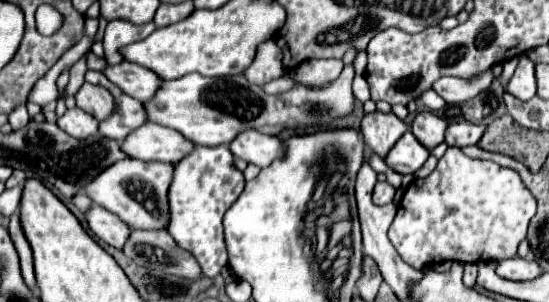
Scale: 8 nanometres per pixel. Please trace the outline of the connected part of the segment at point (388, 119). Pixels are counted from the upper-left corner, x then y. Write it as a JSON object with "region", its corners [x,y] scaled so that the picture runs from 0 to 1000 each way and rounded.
{"region":[[[681,368],[659,387],[656,434],[663,447],[667,480],[692,520],[699,520],[714,493],[714,480],[743,434],[743,414],[729,401],[718,374]]]}

